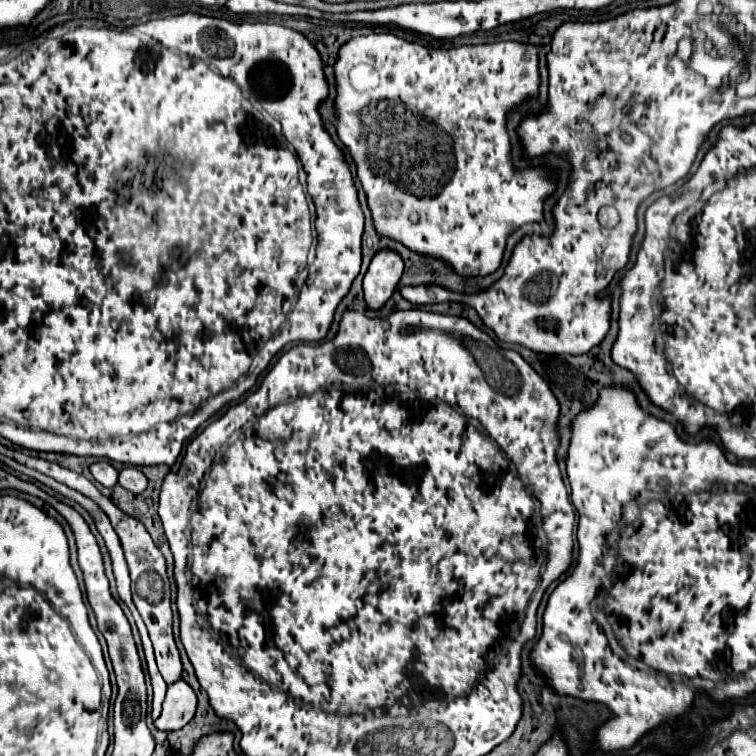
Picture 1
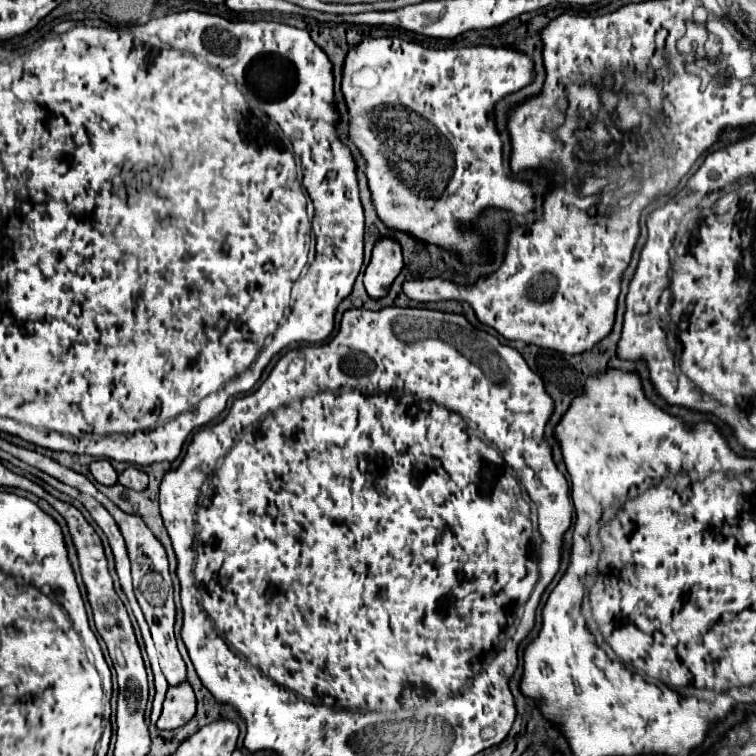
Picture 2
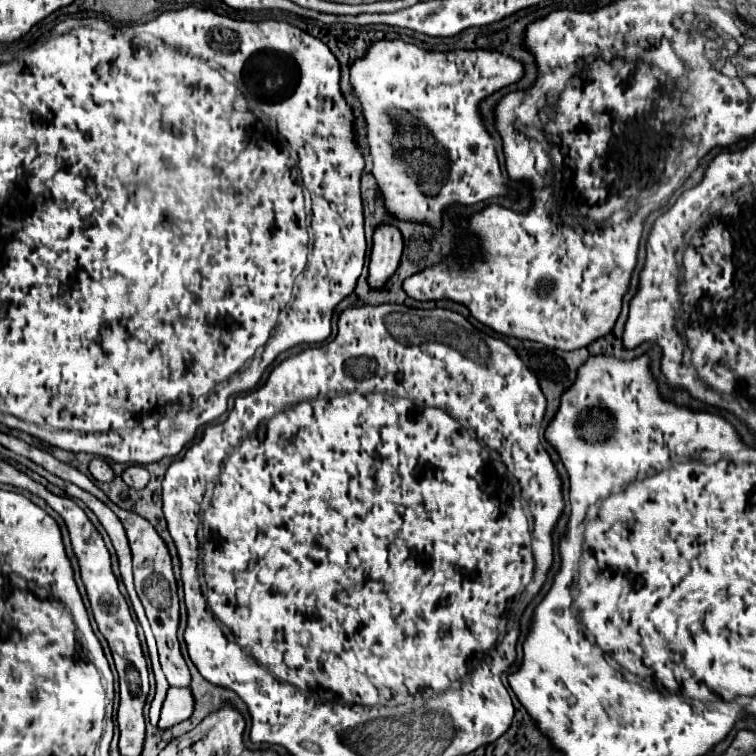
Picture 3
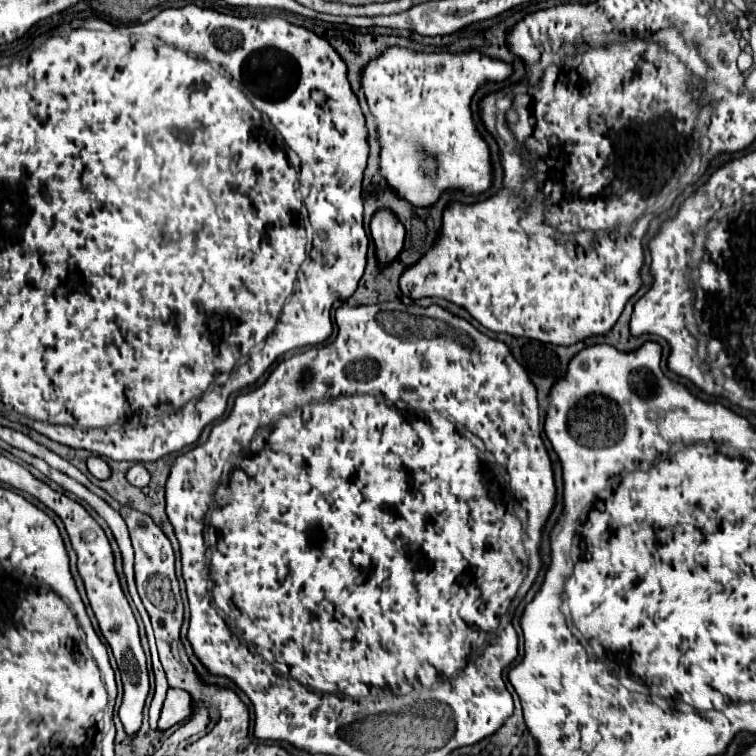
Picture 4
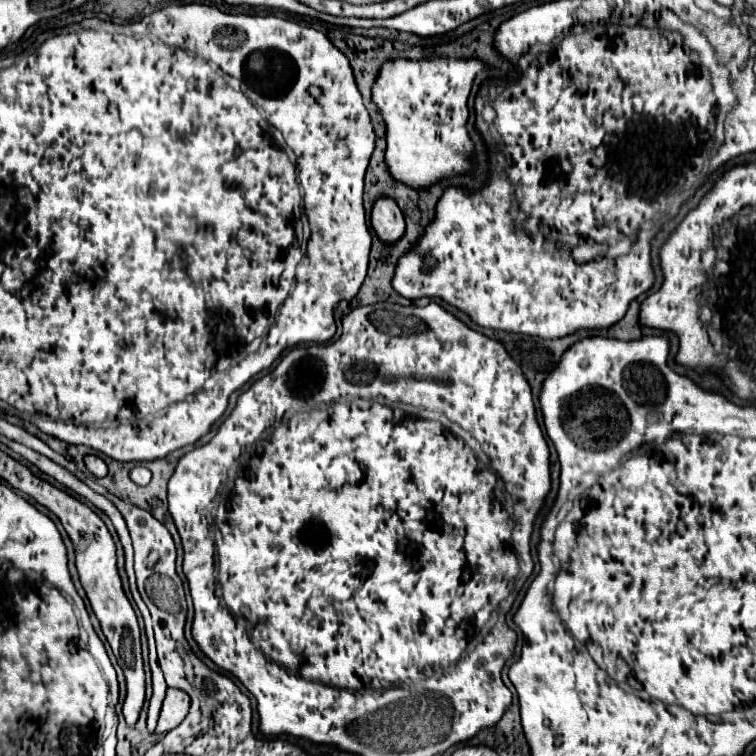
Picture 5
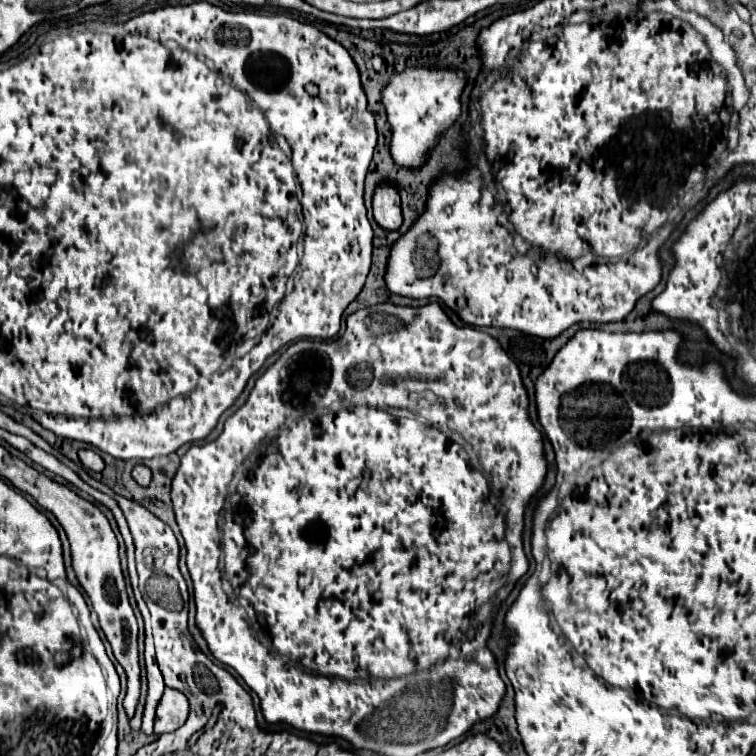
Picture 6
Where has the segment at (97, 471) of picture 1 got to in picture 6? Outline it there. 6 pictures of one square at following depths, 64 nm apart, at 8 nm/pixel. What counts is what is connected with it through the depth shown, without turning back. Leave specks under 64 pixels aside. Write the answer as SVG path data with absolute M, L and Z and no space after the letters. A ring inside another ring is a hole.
M82 448L82 450L78 450L78 458L80 458L82 466L88 468L88 470L94 470L94 472L102 472L104 470L104 460L94 450Z

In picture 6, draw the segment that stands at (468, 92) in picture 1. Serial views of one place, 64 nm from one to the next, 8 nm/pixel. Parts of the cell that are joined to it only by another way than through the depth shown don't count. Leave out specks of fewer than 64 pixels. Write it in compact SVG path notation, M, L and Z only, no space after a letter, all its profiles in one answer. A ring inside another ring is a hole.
M406 68L388 80L382 90L382 102L388 112L388 122L392 126L390 152L400 166L422 166L426 162L428 150L460 114L460 94L466 84L466 74L462 68Z

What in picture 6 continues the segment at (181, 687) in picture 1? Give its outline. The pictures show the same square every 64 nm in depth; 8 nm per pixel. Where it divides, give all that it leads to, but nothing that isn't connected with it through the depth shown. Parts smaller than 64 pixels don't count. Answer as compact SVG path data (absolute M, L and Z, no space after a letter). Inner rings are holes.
M172 688L164 690L160 704L156 706L156 720L154 720L154 734L166 734L180 728L188 718L188 698Z

